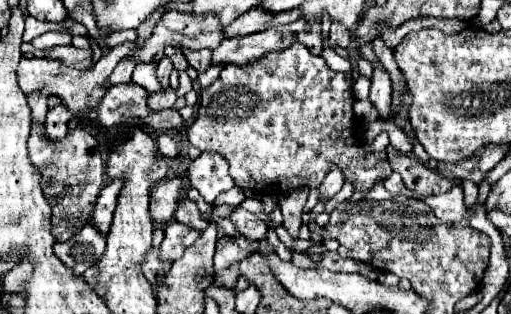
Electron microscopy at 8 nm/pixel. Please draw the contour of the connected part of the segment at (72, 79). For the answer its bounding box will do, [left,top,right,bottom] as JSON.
[18,41,135,127]

